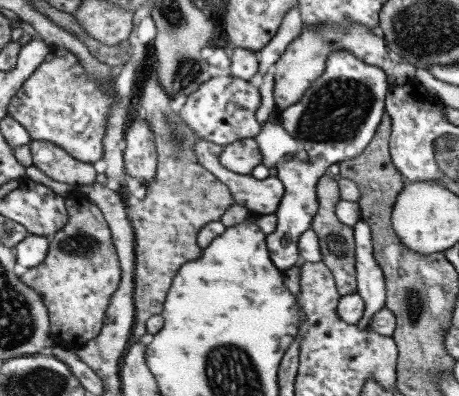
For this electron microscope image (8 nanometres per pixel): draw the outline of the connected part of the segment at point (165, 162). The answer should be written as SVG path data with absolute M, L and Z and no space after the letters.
M156 76L144 82L138 98L138 114L150 127L154 137L156 166L154 180L145 186L141 200L133 200L125 209L134 234L133 305L135 312L159 315L173 283L173 276L186 262L202 256L196 235L204 225L219 221L221 214L233 203L227 186L198 164L193 144L199 139L170 109L170 94L166 94Z

